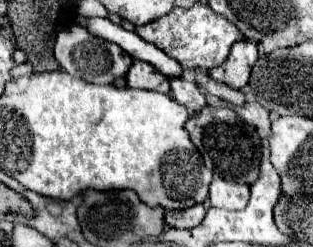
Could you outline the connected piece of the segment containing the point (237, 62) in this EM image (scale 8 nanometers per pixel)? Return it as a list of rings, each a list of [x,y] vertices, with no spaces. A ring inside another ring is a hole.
[[[240,41],[232,47],[228,59],[222,65],[210,69],[208,73],[214,81],[222,81],[234,89],[242,89],[250,79],[250,71],[256,59],[258,59],[258,43]]]

